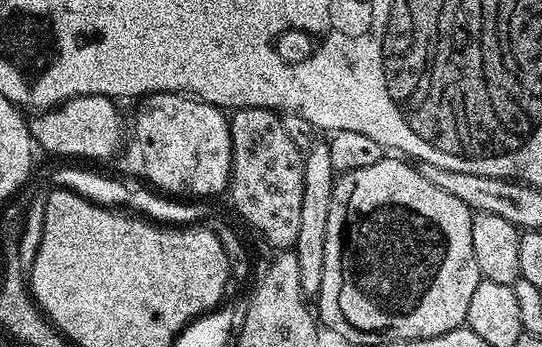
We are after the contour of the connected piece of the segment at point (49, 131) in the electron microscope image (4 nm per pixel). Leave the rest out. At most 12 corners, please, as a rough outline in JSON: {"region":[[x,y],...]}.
{"region":[[75,97],[31,118],[60,157],[112,157],[124,121],[111,97]]}

